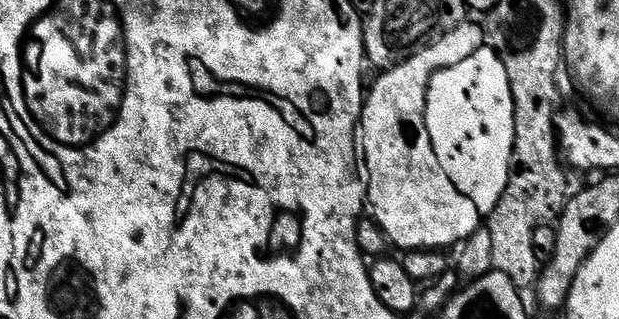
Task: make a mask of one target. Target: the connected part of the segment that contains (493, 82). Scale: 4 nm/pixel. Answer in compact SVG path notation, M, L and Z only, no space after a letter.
M470 22L457 25L445 40L403 63L405 72L415 78L413 82L398 81L397 72L392 70L373 86L371 83L367 91L362 136L372 179L369 182L367 179L366 184L370 186L376 222L400 252L444 252L449 249L447 246L459 247L485 225L512 178L516 104L505 59L492 50L481 50L485 42L486 34L478 25Z

